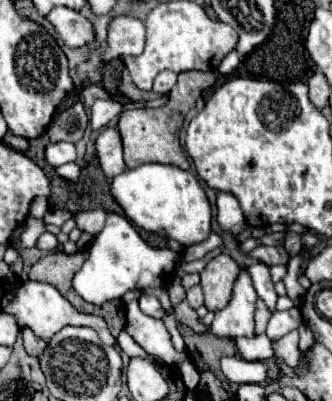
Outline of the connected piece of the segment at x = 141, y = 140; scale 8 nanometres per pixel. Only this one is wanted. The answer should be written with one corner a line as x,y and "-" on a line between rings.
185,71
179,75
175,87
171,89
167,105
159,109
151,109
151,107
125,109
119,115
119,123
117,123
117,131
123,143
125,165
129,169
135,169
137,165
143,165
143,163
169,163
181,169
189,169
189,161
179,145
179,133
183,127
183,119
187,111
195,107
195,101
197,97
201,97
203,89
209,89
211,85
215,85
217,77
219,77
219,71

